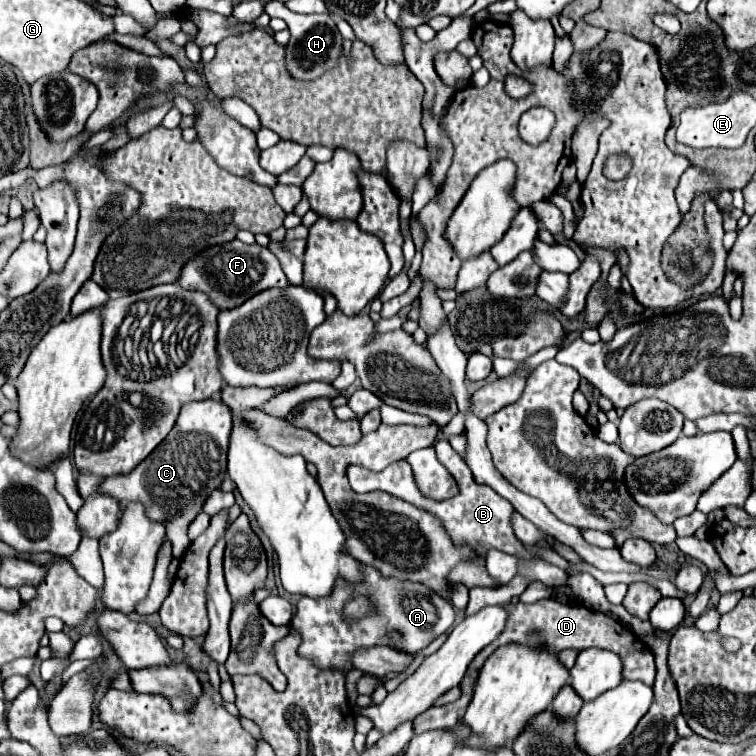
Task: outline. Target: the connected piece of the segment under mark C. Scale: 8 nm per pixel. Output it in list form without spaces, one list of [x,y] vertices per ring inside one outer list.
[[[206,399],[206,401],[192,401],[186,403],[180,411],[180,417],[168,437],[152,451],[144,463],[140,463],[130,475],[116,475],[108,477],[106,483],[102,483],[102,491],[110,491],[120,501],[138,501],[146,507],[146,517],[166,523],[166,537],[172,541],[172,553],[174,557],[182,557],[184,551],[190,545],[190,539],[186,535],[188,525],[194,521],[194,517],[200,513],[202,503],[208,499],[208,495],[218,489],[226,475],[226,453],[228,453],[228,439],[232,431],[232,415],[230,409],[218,401],[218,399]]]

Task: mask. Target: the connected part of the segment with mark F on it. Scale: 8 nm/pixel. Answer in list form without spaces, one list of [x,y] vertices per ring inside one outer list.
[[[234,239],[230,243],[222,243],[218,247],[208,247],[194,255],[186,267],[182,267],[182,275],[178,277],[178,285],[194,291],[202,291],[208,299],[220,309],[234,309],[240,307],[244,301],[254,297],[260,291],[278,287],[284,289],[288,279],[280,267],[280,261],[266,249],[256,243],[244,245],[242,241]]]

